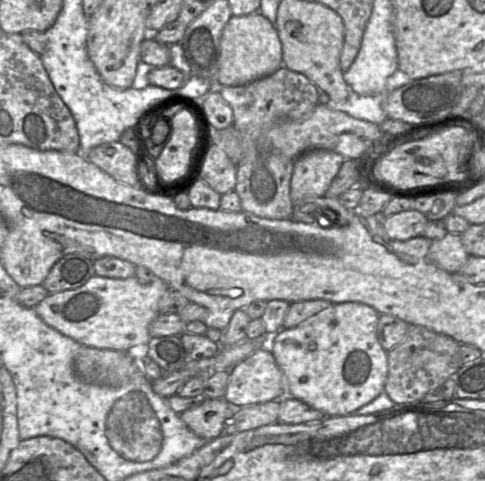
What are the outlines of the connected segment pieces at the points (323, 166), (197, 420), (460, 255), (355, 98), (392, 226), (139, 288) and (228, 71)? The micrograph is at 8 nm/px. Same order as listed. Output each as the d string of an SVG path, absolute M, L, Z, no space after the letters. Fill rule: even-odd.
M324 149L307 151L294 159L290 181L290 198L294 206L291 220L307 223L296 219L295 204L307 197L325 196L345 160L341 154Z
M206 398L196 407L184 411L180 417L196 435L212 440L224 434L224 428L235 414L235 409L224 398Z
M447 233L442 239L434 239L429 248L430 261L450 273L458 273L469 256L459 234Z
M351 93L342 103L330 100L327 106L334 110L345 112L349 116L375 124L381 124L387 115L383 108L384 95L360 96Z
M410 209L382 218L382 225L392 240L408 240L423 236L429 219L416 209Z
M94 275L76 289L48 294L34 307L34 310L47 325L81 345L127 351L131 347L147 344L150 341L149 326L159 315L159 301L168 289L166 283L160 278L150 284L142 284L135 276L112 279Z
M259 11L245 16L232 15L220 38L217 86L245 85L273 74L282 66L282 45L274 24Z

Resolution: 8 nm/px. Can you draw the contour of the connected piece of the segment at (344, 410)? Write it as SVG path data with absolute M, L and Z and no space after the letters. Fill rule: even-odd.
M359 302L332 304L293 328L282 328L270 338L269 350L286 381L286 395L305 402L324 416L346 416L384 392L388 374L387 351L377 339L380 314Z

